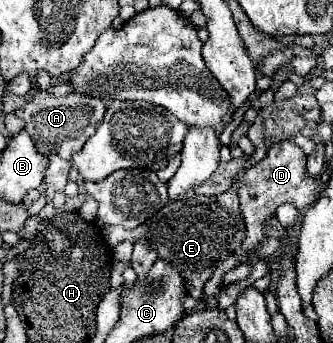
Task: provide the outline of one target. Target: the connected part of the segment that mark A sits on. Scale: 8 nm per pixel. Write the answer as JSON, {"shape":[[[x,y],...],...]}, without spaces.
{"shape":[[[38,90],[34,94],[34,100],[16,110],[16,116],[20,116],[26,122],[26,130],[42,154],[54,152],[60,158],[70,160],[70,156],[78,152],[86,144],[86,140],[96,132],[98,124],[104,118],[104,112],[106,104],[98,98],[90,98],[84,94],[68,94],[56,98],[50,96],[46,90]]]}

